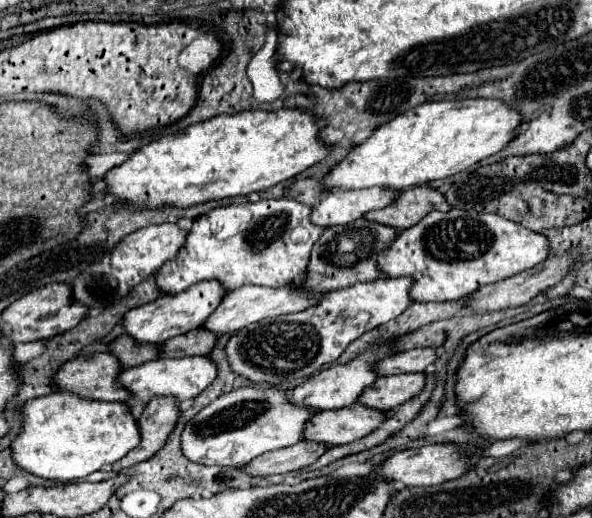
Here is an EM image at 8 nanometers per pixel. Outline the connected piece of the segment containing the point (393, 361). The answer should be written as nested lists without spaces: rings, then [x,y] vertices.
[[[419,347],[419,349],[401,351],[401,353],[393,355],[393,357],[383,359],[377,365],[377,371],[379,371],[379,375],[417,373],[417,371],[425,371],[435,361],[437,361],[437,349],[433,349],[433,347]]]

